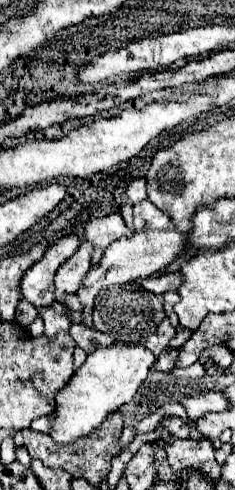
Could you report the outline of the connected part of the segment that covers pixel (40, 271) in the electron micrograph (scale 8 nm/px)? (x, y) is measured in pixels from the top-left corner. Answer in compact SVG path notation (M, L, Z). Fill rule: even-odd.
M65 236L57 240L45 256L33 264L21 278L21 298L33 304L35 308L51 306L55 300L55 286L53 286L53 274L57 268L77 250L79 238L77 236Z

